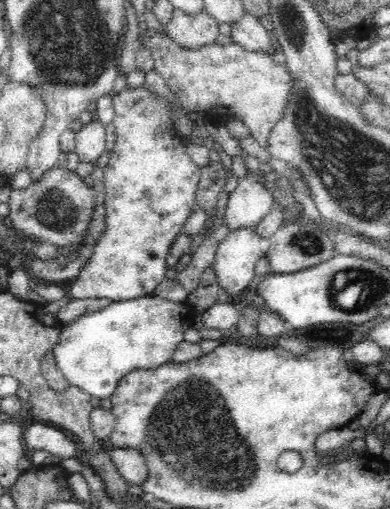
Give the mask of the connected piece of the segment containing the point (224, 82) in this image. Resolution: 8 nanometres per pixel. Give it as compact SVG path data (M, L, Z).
M157 31L159 34L151 32L147 38L151 44L151 50L153 50L153 56L150 58L153 59L154 69L160 76L160 82L171 89L181 106L187 112L207 112L207 108L220 108L219 114L237 114L237 118L247 125L250 136L253 136L259 146L263 148L268 130L282 115L290 93L290 76L288 76L287 68L281 58L263 53L262 50L251 52L233 42L231 44L211 42L211 44L197 46L195 49L187 49L186 46L175 44L166 32Z

